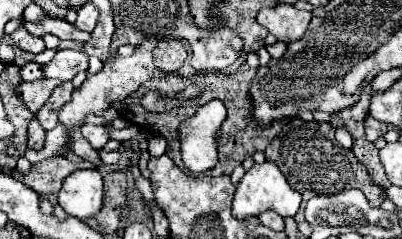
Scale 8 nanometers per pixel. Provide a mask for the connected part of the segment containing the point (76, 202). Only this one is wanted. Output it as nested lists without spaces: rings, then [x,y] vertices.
[[[76,170],[72,172],[60,192],[58,204],[76,218],[92,218],[102,208],[102,176],[98,170]]]

